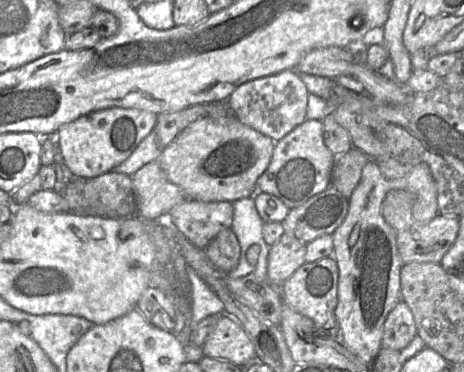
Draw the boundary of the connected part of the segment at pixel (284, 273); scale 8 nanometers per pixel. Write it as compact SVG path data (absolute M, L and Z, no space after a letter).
M283 233L279 240L270 246L267 259L267 281L280 287L303 263L305 263L306 243L292 234Z

